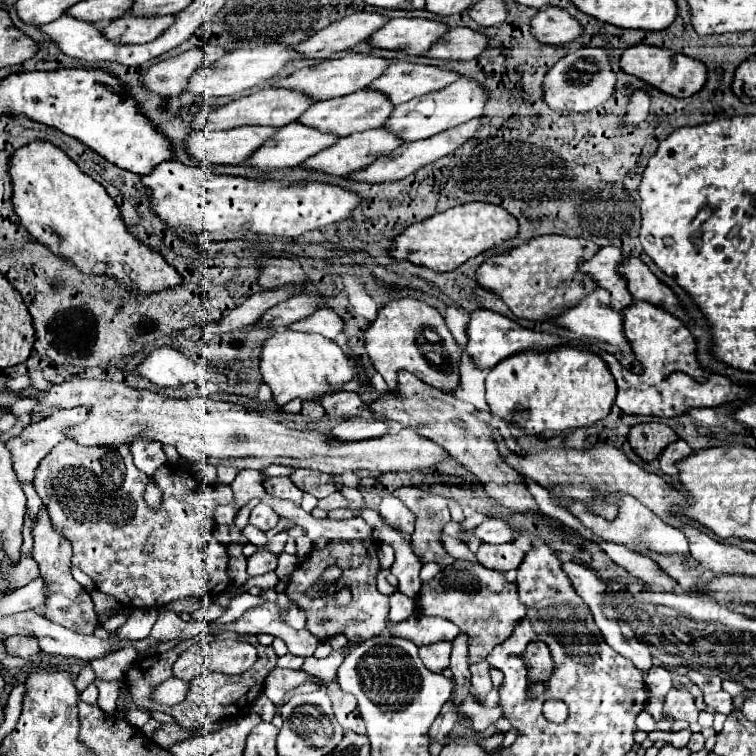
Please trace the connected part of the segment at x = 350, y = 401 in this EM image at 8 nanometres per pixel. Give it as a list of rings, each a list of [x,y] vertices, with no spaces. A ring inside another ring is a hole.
[[[354,391],[324,393],[320,403],[326,409],[326,413],[334,415],[334,417],[352,417],[352,415],[360,415],[364,411],[364,403],[362,403],[360,395]]]

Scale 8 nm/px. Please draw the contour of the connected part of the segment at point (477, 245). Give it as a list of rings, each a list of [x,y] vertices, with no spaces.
[[[464,203],[432,215],[402,235],[396,237],[392,245],[392,255],[396,259],[408,259],[416,265],[432,267],[434,271],[452,271],[470,257],[484,253],[486,249],[498,247],[518,235],[518,219],[492,203]]]

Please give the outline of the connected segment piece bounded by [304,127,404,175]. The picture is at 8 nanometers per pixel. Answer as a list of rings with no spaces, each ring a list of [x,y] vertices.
[[[378,127],[338,139],[338,143],[328,147],[328,151],[320,151],[318,155],[306,159],[304,167],[320,169],[332,175],[348,175],[366,169],[378,157],[390,155],[400,145],[404,145],[404,141],[394,135],[394,131]]]

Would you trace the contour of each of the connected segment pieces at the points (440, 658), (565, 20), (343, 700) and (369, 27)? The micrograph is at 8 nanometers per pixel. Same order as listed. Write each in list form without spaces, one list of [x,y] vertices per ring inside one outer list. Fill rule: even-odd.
[[[438,641],[438,643],[430,643],[430,645],[422,645],[420,647],[420,659],[426,663],[426,667],[430,667],[430,671],[442,671],[444,667],[448,667],[450,663],[450,641]]]
[[[546,7],[532,19],[532,33],[540,43],[564,45],[582,37],[584,27],[564,7]]]
[[[330,681],[326,683],[326,693],[332,701],[332,709],[334,709],[334,715],[338,719],[338,723],[348,729],[348,731],[354,731],[354,733],[366,733],[364,729],[364,723],[362,723],[362,717],[358,713],[358,705],[356,705],[356,699],[352,695],[346,695],[342,693],[342,689],[338,687],[336,681]]]
[[[360,11],[352,13],[322,31],[314,33],[310,39],[298,43],[298,53],[304,57],[314,57],[314,59],[330,59],[338,51],[348,51],[354,45],[366,41],[376,33],[380,27],[386,25],[390,17],[380,15],[380,13],[370,13],[370,11]]]

